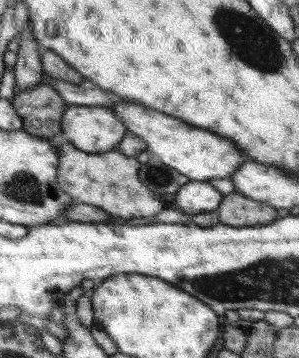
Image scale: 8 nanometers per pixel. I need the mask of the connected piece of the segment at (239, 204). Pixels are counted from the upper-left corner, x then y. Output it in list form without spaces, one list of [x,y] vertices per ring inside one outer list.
[[[232,192],[223,195],[222,203],[216,210],[219,223],[234,227],[254,227],[266,225],[276,220],[277,209],[259,200]]]

